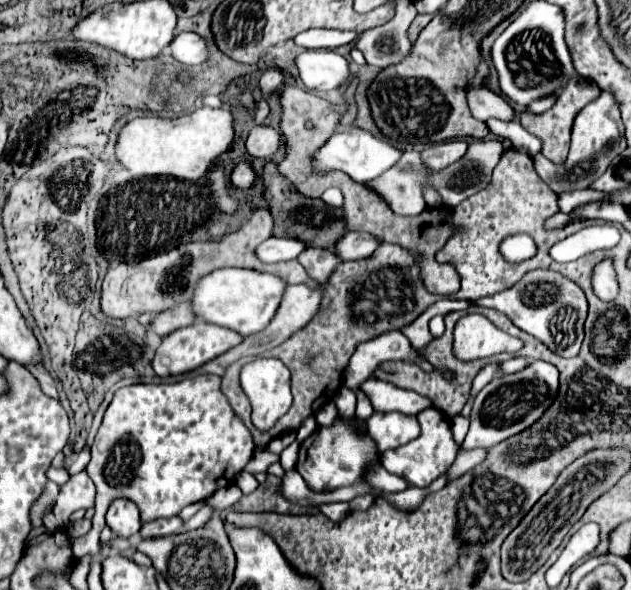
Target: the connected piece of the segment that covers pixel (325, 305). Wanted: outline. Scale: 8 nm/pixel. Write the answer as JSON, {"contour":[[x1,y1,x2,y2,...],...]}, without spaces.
{"contour":[[365,257,365,259,357,259,357,261,345,261,343,265,337,265,337,269,331,273,329,281,325,283,323,289,323,297,319,303,319,309,315,313,315,317,297,333,293,333,287,341,283,341,279,347,271,349,265,353,265,357,275,357,281,359,287,369,293,375,293,405,291,409,275,423,275,427,271,427,269,431,259,431,253,423,251,423,251,405,249,399,244,394,240,386,239,375,240,368,231,365,226,370,221,381,221,391,227,396,229,403,235,413,239,417,243,417,243,423,249,427,255,445,263,451,265,445,275,439,281,433,287,431,295,431,299,429,299,425,303,423,303,419,315,415,315,411,319,411,325,403,327,403,327,395,331,395,333,391,337,391,341,387,341,373,343,373,343,353,353,353,355,347,363,341,369,341,389,329,401,329,405,327,409,321,417,319,425,307,433,305,435,301,439,301,441,297,425,291,425,287,421,285,421,279,417,277,417,265,413,265,413,257]]}

